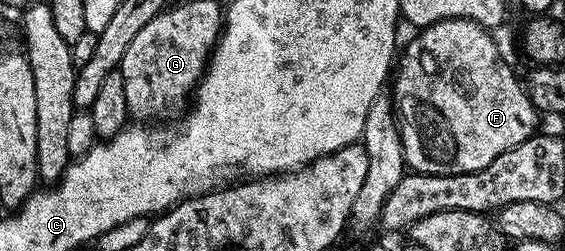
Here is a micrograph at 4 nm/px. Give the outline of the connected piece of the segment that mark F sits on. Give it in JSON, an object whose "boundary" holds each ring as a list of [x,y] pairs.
{"boundary":[[[443,18],[423,27],[420,34],[398,58],[395,71],[396,94],[394,109],[400,128],[400,143],[404,149],[404,161],[409,171],[418,174],[469,174],[486,168],[502,152],[522,144],[537,133],[536,105],[528,97],[528,91],[516,79],[508,62],[500,58],[493,36],[477,22],[466,18]]]}

